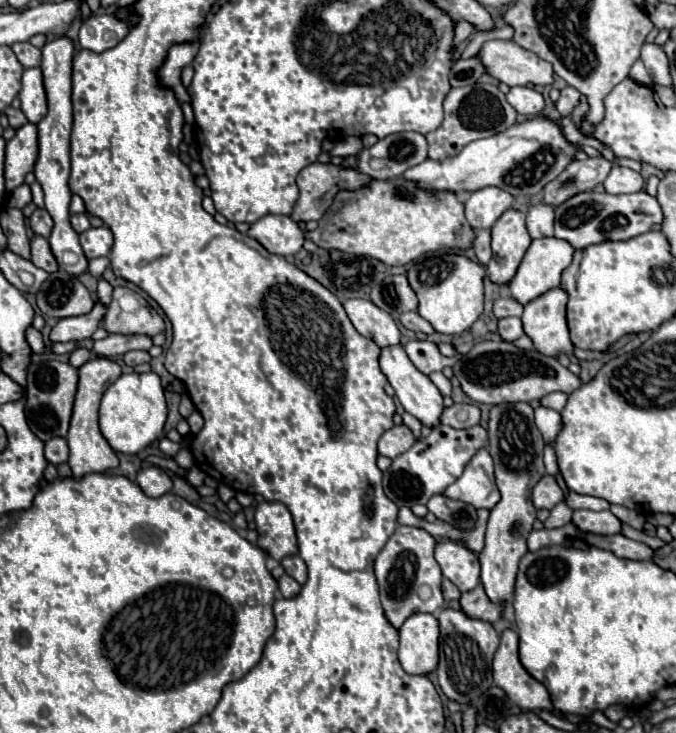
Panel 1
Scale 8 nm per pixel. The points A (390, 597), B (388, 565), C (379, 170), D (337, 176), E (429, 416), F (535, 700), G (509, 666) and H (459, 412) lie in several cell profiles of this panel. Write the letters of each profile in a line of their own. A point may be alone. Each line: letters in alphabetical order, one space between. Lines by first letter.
A B
C
D
E
F G
H

